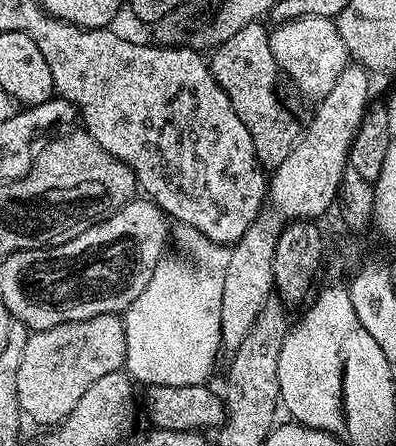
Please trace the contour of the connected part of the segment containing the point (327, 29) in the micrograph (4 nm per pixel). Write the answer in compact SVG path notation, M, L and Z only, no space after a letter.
M306 16L281 22L275 29L268 36L270 52L274 52L274 60L280 65L283 77L288 77L306 97L313 100L328 95L338 76L342 76L342 72L350 65L348 49L336 30L335 21L322 16Z

